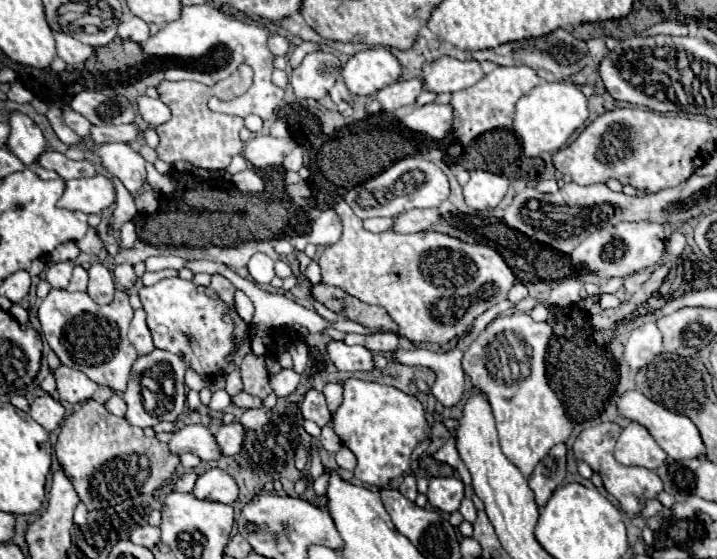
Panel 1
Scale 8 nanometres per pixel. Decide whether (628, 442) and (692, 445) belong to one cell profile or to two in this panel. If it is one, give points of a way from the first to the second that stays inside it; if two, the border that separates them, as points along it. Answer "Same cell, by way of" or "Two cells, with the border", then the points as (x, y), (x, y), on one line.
Two cells, with the border (626, 422), (637, 422), (644, 426), (650, 433), (650, 436), (656, 440), (658, 446), (666, 452), (668, 460)

